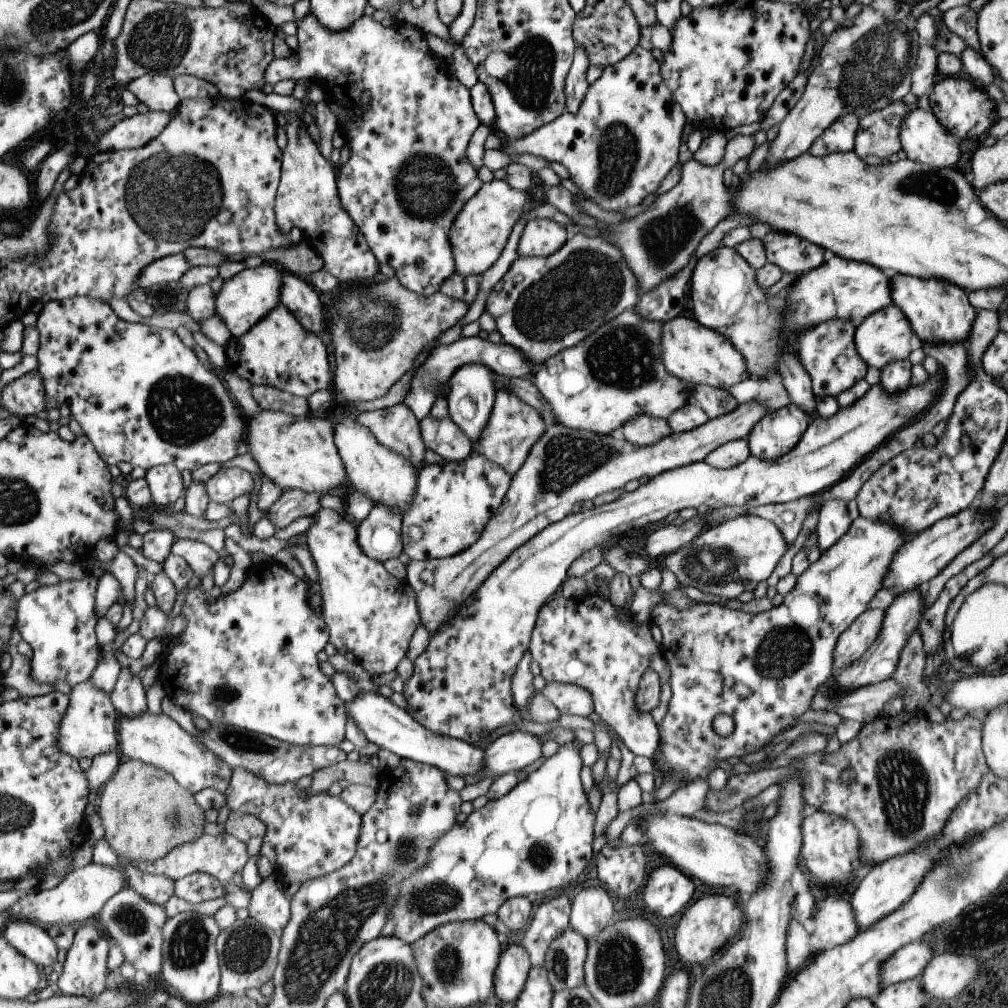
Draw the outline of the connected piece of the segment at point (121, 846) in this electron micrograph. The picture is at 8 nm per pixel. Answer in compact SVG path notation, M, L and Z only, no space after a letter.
M123 758L112 779L103 787L100 811L104 840L120 859L135 863L154 863L164 859L174 848L192 843L203 836L205 811L195 802L194 794L185 790L164 770L138 760Z

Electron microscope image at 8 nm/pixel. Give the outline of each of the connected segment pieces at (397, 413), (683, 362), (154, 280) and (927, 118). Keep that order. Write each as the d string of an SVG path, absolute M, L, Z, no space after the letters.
M399 403L378 411L364 411L356 415L355 418L358 423L367 427L374 434L379 444L410 462L410 465L416 469L416 474L426 465L425 453L427 449L421 438L420 422L407 405Z
M684 313L667 321L661 329L661 360L665 370L680 381L685 381L690 386L709 385L715 388L726 388L736 385L748 376L742 354L719 333L701 326L692 316Z
M183 253L160 258L142 272L139 279L140 290L145 293L152 286L180 281L182 276L192 268L193 265L184 257Z
M917 107L902 120L899 129L899 140L902 156L913 162L923 163L936 170L938 168L956 168L961 157L959 140L946 130L944 126L933 116L932 112L926 112Z

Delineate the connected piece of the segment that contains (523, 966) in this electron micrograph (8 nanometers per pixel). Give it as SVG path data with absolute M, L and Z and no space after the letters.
M520 944L506 947L495 971L495 998L502 1003L514 1003L526 985L531 968L529 956Z

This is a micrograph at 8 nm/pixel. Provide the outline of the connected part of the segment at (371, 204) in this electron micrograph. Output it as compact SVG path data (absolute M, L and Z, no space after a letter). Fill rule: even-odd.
M309 13L304 19L297 23L298 50L293 51L288 58L274 58L267 68L264 70L263 82L271 84L273 87L282 80L298 80L299 78L307 78L314 84L318 84L328 89L336 97L343 106L345 114L348 116L345 124L341 127L344 129L347 146L349 147L350 159L337 167L337 186L338 195L342 207L350 214L352 221L356 224L359 232L363 235L367 246L379 265L388 264L396 271L395 278L407 290L414 292L422 297L430 297L435 293L439 293L445 281L455 274L455 259L453 256L453 247L450 243L451 229L454 220L461 214L462 208L469 202L483 186L483 181L478 177L478 168L474 167L467 156L467 149L480 122L478 116L474 113L471 102L471 95L468 88L465 88L459 81L449 75L447 64L440 58L437 58L431 52L427 41L419 29L415 27L395 23L384 28L380 22L373 20L372 16L362 16L356 20L347 30L340 33L332 33L324 29ZM363 93L369 93L370 101L363 104L361 100Z

